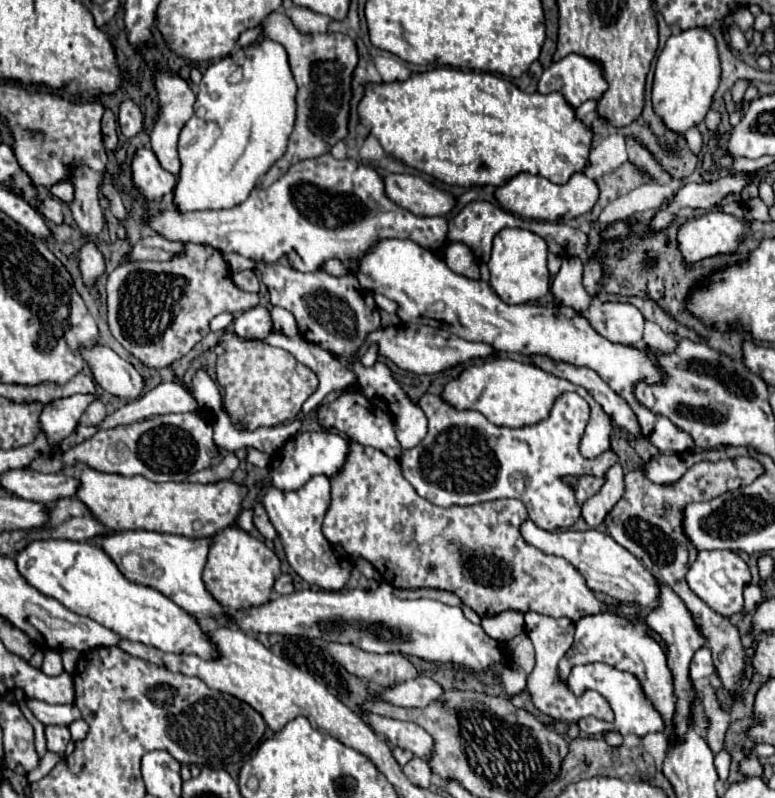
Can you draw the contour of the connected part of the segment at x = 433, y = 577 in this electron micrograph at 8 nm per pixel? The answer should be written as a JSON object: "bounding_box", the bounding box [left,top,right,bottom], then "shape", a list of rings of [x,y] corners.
{"bounding_box":[323,442,639,622],"shape":[[[349,442],[349,454],[343,468],[331,476],[331,506],[323,520],[323,534],[331,544],[341,544],[351,558],[365,558],[377,572],[397,588],[437,588],[457,594],[465,606],[477,612],[481,618],[501,614],[505,610],[537,612],[553,618],[571,618],[577,622],[587,614],[599,614],[599,610],[611,610],[611,614],[623,614],[631,622],[639,622],[639,606],[627,602],[607,604],[599,600],[593,590],[583,582],[583,576],[565,560],[523,542],[519,526],[527,518],[527,508],[519,500],[491,500],[471,506],[441,508],[423,500],[411,482],[403,478],[397,458],[383,454],[377,448]]]}

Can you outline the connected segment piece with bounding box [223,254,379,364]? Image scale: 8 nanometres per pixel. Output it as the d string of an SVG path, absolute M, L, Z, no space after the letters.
M223 254L223 258L233 274L243 270L259 272L261 281L271 294L271 304L289 310L297 320L301 336L307 342L313 342L323 350L335 354L343 364L347 364L347 358L357 352L365 336L379 326L379 310L373 310L367 304L367 292L353 276L335 278L323 270L317 270L315 274L303 274L295 270L287 258L274 264L255 262L251 258L243 258L241 254Z

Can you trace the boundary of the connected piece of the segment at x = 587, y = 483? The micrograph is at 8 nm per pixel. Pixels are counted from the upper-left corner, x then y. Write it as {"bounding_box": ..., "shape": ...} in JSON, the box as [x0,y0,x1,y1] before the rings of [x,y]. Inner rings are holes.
{"bounding_box":[577,478,597,504],"shape":[[[581,478],[579,480],[579,484],[577,484],[577,502],[579,504],[583,504],[589,496],[593,496],[595,494],[595,490],[597,490],[597,486],[595,486],[595,478]]]}

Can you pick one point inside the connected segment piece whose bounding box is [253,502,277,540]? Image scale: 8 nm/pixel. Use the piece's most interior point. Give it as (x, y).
(260, 519)

